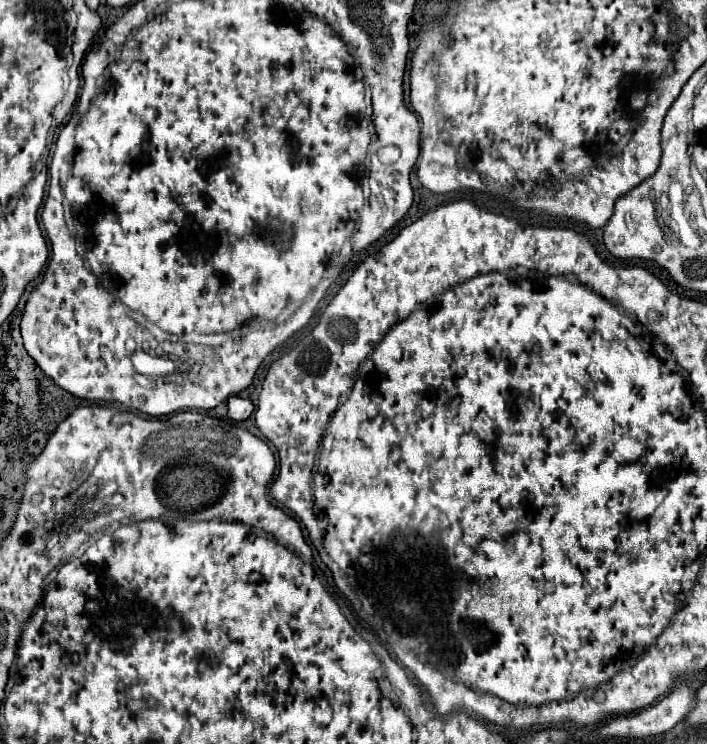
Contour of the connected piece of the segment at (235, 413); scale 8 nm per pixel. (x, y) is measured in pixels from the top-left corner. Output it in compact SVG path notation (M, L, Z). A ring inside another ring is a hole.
M233 395L233 397L229 397L227 409L229 409L229 417L231 419L245 421L253 413L253 403L251 403L251 399L243 399L243 397Z

